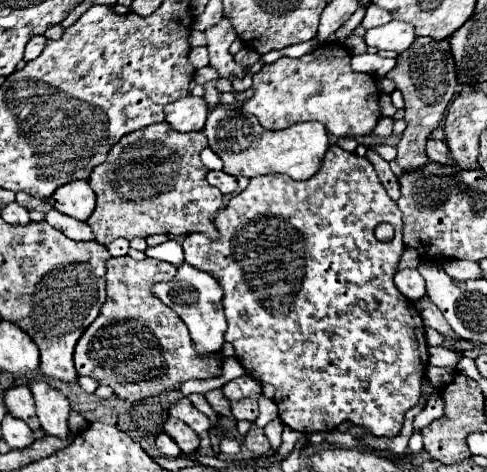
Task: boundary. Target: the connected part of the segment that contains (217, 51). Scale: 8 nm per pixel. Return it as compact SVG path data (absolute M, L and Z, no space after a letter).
M222 18L218 24L208 28L206 32L208 40L208 52L210 52L210 66L214 66L220 74L220 78L232 78L232 76L244 76L242 66L234 62L234 56L230 54L230 46L236 40L236 32L232 28L230 18Z

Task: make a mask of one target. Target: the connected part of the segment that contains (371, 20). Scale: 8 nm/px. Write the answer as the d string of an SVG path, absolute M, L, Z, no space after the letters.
M370 4L368 10L366 10L366 16L364 16L364 20L362 20L362 26L364 26L366 30L370 30L370 28L380 26L380 24L386 24L386 22L390 22L390 20L392 20L392 16L390 16L386 10L380 10L380 8L376 8L374 4Z

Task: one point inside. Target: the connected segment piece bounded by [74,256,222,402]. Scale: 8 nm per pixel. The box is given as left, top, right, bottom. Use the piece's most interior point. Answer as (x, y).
(138, 346)

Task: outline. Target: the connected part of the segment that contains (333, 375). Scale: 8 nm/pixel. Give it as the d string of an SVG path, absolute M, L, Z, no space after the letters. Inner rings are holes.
M330 146L320 170L304 180L296 182L290 176L284 174L266 174L266 176L256 176L250 180L250 184L236 196L230 198L228 206L222 212L216 212L214 226L218 230L218 238L208 238L200 232L188 234L182 242L184 246L184 258L188 264L194 268L206 270L224 288L224 310L228 318L228 330L226 330L226 342L230 342L236 350L238 362L244 366L246 374L258 380L260 384L272 384L276 388L274 402L278 406L278 416L280 420L302 432L302 434L312 434L312 432L328 432L336 428L340 422L350 420L356 426L368 428L374 436L396 436L402 428L402 420L406 410L410 410L418 400L420 400L420 388L422 388L422 378L426 376L428 368L428 344L424 338L424 322L414 308L414 304L404 298L398 288L392 282L392 276L396 274L396 264L404 252L404 242L402 242L402 212L396 206L396 202L388 196L386 188L378 180L378 174L372 166L372 162L364 156L358 156L356 152L346 152L340 146ZM382 222L388 222L394 226L394 240L390 242L380 242L374 236L374 228Z

